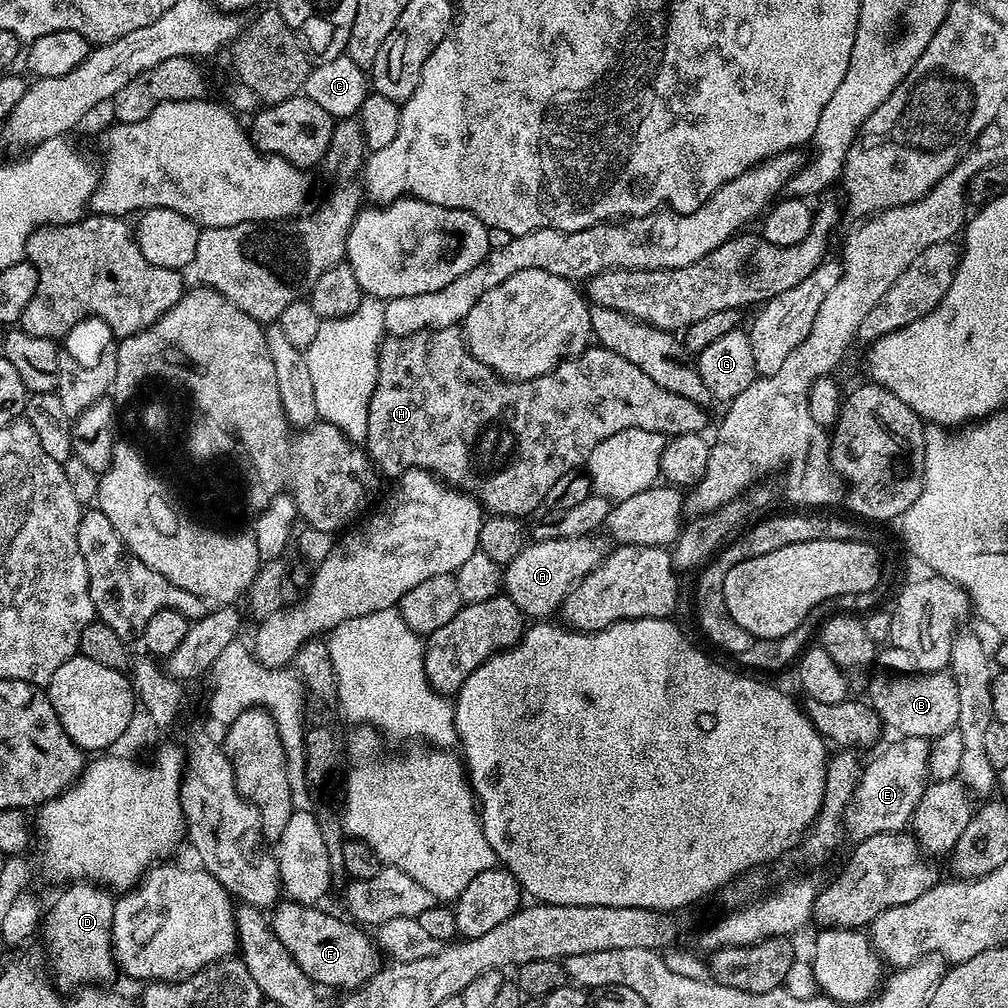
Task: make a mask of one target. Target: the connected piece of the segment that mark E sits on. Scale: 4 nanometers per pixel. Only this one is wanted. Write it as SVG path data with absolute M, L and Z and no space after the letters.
M903 736L896 739L874 760L865 763L860 783L852 801L844 810L843 831L859 842L870 836L902 832L909 827L914 810L921 802L922 794L930 783L929 754L931 741L922 736Z

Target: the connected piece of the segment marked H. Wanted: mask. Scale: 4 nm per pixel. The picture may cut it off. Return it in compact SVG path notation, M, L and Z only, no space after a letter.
M459 327L429 328L427 332L410 334L409 336L389 335L381 340L378 378L374 394L368 399L368 425L363 443L366 445L368 459L385 477L398 478L403 472L409 472L412 468L424 468L433 476L443 480L444 483L451 484L461 492L473 496L485 513L494 516L528 518L528 515L536 507L539 509L543 505L546 494L550 494L550 486L554 486L554 482L558 482L558 478L562 478L562 474L566 474L566 470L581 467L587 461L591 451L594 450L594 446L605 441L610 435L616 434L620 430L630 430L632 427L637 427L638 430L660 432L667 438L691 432L703 433L704 427L708 424L708 416L704 411L706 411L705 405L690 401L689 398L684 398L681 394L663 389L653 379L648 378L637 365L622 358L621 354L616 354L614 350L601 346L589 346L576 356L561 361L552 371L532 380L510 380L495 374L471 353L464 333Z

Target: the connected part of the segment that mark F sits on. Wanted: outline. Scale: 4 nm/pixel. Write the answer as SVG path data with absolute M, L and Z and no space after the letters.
M281 899L270 912L274 934L278 934L278 942L286 946L290 958L302 966L302 974L309 976L313 984L355 990L381 967L382 952L373 937L364 933L367 931L363 927L347 919L327 916L322 909L320 906L300 904L296 900Z

